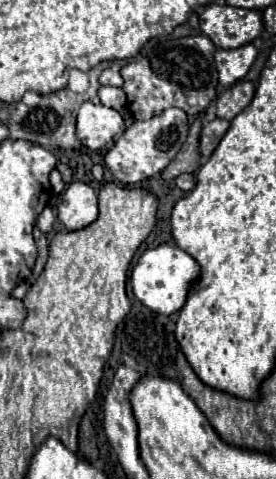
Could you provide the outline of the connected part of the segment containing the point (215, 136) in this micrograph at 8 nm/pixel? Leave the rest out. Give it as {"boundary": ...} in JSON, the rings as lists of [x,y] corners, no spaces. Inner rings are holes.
{"boundary":[[[214,118],[212,122],[208,122],[202,128],[202,134],[200,134],[200,154],[202,154],[202,160],[208,160],[210,158],[210,154],[214,152],[214,148],[220,144],[222,136],[226,134],[228,126],[230,126],[228,120]]]}

